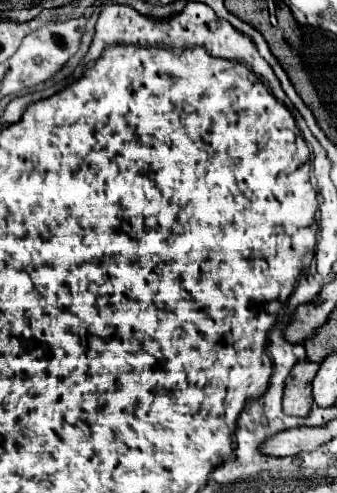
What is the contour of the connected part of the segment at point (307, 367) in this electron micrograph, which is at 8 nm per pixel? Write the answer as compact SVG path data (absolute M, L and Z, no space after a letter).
M297 360L293 366L291 374L287 376L285 382L285 396L283 396L283 410L291 416L307 416L311 406L313 406L313 396L311 396L311 380L315 378L319 370L317 362Z

